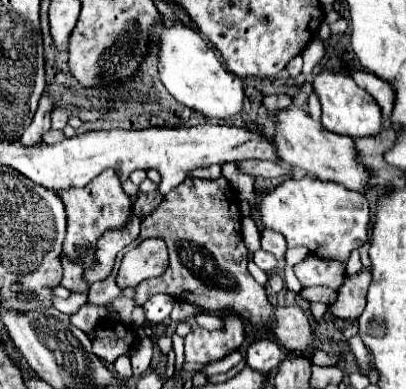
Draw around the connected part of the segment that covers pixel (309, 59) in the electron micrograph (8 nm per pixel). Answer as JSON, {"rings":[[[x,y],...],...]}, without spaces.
{"rings":[[[316,36],[316,40],[306,46],[302,56],[304,56],[304,70],[302,70],[302,74],[310,74],[312,68],[324,58],[324,42]]]}

